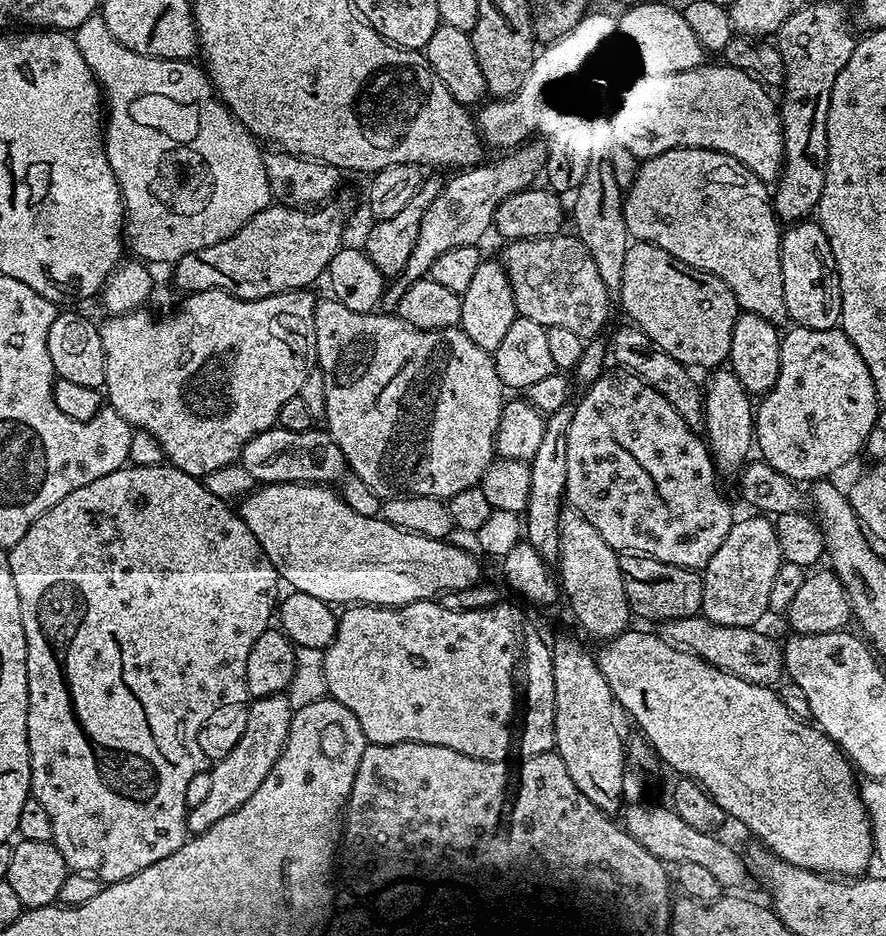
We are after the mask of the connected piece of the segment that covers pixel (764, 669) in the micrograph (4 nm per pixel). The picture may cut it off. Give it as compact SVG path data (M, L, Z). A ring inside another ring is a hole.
M702 614L682 620L670 620L663 625L662 632L673 644L687 648L689 652L701 656L708 664L721 668L755 684L776 686L781 683L786 672L784 649L775 644L759 627L718 626ZM781 676L781 680L780 680Z

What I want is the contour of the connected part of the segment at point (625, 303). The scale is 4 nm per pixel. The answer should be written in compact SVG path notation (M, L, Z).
M643 242L629 243L626 250L626 262L622 265L622 290L618 304L624 307L631 323L647 334L653 344L658 345L670 358L689 369L708 368L716 370L725 363L730 354L734 326L738 315L736 296L732 288L709 272L692 268L686 262L674 258L669 252L663 252L658 246Z

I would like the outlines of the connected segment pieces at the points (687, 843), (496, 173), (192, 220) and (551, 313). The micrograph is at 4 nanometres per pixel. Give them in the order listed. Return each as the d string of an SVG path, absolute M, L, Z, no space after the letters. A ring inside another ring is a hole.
M637 802L627 809L626 827L634 839L642 842L646 850L650 850L650 854L672 866L681 864L706 866L706 870L713 871L714 876L729 889L739 889L736 887L744 880L744 864L740 861L739 854L726 841L719 840L719 835L690 826L676 813L675 807L663 808L660 804L646 803Z
M525 142L515 150L509 151L501 160L489 159L471 168L457 171L447 181L443 181L440 193L422 214L418 226L418 236L414 248L410 250L409 262L405 265L402 278L396 278L385 287L382 308L385 313L395 313L398 302L408 286L415 280L427 277L430 266L438 254L446 254L454 246L479 245L480 239L492 228L492 218L498 202L510 198L524 188L533 187L532 180L541 175L544 167L545 145Z
M94 15L86 18L82 26L74 30L74 39L82 58L86 58L86 66L90 66L92 75L95 76L97 84L100 85L103 103L106 105L106 123L103 125L104 130L104 149L106 158L110 162L110 170L114 172L114 178L120 187L120 193L124 199L124 230L126 233L126 244L129 249L133 248L135 255L141 261L149 265L168 264L175 265L186 254L194 250L202 250L206 246L214 246L226 238L230 238L254 214L258 214L263 208L269 207L273 203L270 182L266 178L266 166L264 165L264 152L255 136L248 133L232 111L223 104L219 96L216 95L216 89L212 87L212 81L208 78L208 73L204 71L199 63L189 62L187 60L159 60L153 56L143 56L134 50L126 50L106 30L106 22L100 15Z
M576 235L510 240L503 247L504 253L499 253L498 259L508 275L519 315L530 318L530 322L538 322L544 328L563 326L566 330L574 330L574 334L581 338L601 335L614 300L606 290L606 282L602 282L598 275L598 266L594 266L590 250L582 246Z

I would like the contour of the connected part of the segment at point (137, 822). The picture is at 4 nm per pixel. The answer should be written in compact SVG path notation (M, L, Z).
M163 463L154 466L132 464L114 470L114 474L105 474L103 478L97 478L96 481L90 482L86 486L78 486L78 490L74 490L74 494L66 494L66 498L62 498L62 502L50 506L31 524L26 530L26 534L22 534L22 542L18 542L8 552L8 561L10 562L10 574L14 574L14 586L18 590L18 602L22 610L22 626L26 634L26 674L28 675L26 730L28 731L28 745L30 746L31 795L38 802L42 802L46 814L50 816L51 841L56 845L58 854L62 854L69 870L94 876L105 885L117 884L119 880L125 880L142 870L146 870L146 866L154 866L154 862L162 862L162 858L174 854L174 850L178 850L184 845L184 841L189 835L186 785L190 782L190 778L194 778L194 774L209 771L209 768L204 764L204 756L200 756L200 748L196 748L196 740L192 740L192 736L196 736L196 724L200 724L200 720L204 720L204 716L208 716L208 712L212 712L212 708L216 708L216 704L228 704L228 700L240 700L244 704L249 703L250 697L246 686L246 658L250 656L250 646L254 646L258 634L262 634L269 628L271 620L268 619L271 616L273 619L274 613L277 611L276 584L278 585L278 577L276 571L270 558L266 558L262 546L258 546L258 538L254 538L254 534L250 534L250 526L246 526L246 522L242 522L239 511L234 510L229 501L215 497L209 490L206 490L201 477L191 476L177 468L165 466Z

